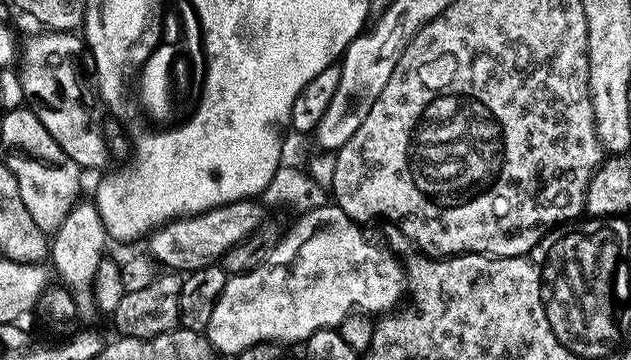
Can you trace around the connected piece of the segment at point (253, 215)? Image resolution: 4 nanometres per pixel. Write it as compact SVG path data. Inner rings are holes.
M258 199L238 200L232 204L223 204L220 208L211 208L208 212L199 212L195 216L184 216L171 223L156 228L150 233L150 255L164 269L179 274L196 272L210 264L219 264L224 254L241 241L254 237L255 231L263 224L264 205Z

